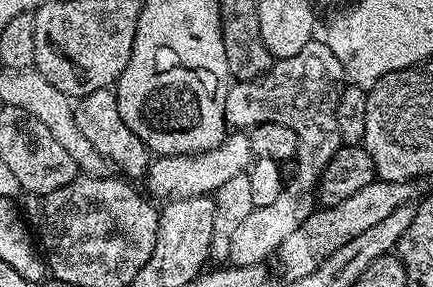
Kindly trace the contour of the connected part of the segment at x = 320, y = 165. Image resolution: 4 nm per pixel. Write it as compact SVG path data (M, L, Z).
M311 41L308 45L304 45L304 49L300 49L300 53L296 53L296 57L284 57L271 62L270 67L259 79L243 79L235 82L227 91L224 101L224 118L226 118L227 124L234 126L235 123L238 126L235 128L238 129L259 123L284 125L284 129L292 129L292 133L296 133L298 142L296 156L298 168L295 169L291 179L289 176L285 180L280 197L276 197L276 201L272 201L272 205L254 208L248 217L245 217L244 221L237 226L237 230L233 231L227 255L229 266L252 266L265 262L268 255L273 256L277 252L284 237L288 237L300 225L304 225L304 221L316 209L316 188L319 186L322 171L333 155L343 147L340 125L336 125L336 105L343 86L344 72L336 53L332 53L332 49L324 41Z

